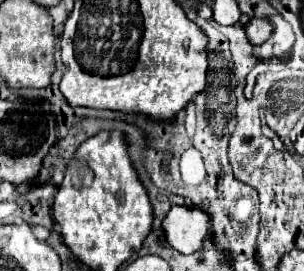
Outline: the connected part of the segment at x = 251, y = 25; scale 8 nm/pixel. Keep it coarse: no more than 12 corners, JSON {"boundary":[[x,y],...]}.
{"boundary":[[251,18],[245,32],[251,44],[263,44],[273,34],[267,18]]}

